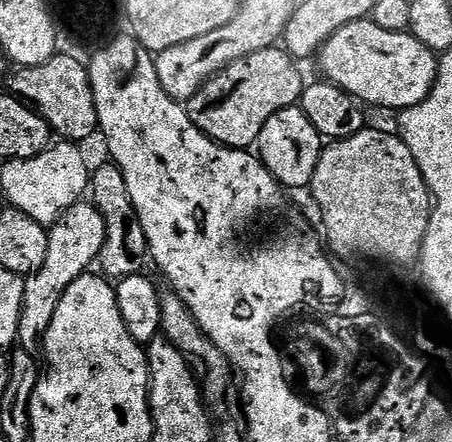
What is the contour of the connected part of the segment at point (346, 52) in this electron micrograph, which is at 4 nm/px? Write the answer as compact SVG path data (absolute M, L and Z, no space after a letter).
M370 18L345 24L329 36L318 52L317 60L330 82L348 91L364 105L392 107L395 113L424 99L435 84L436 52L430 51L407 31L381 29Z

